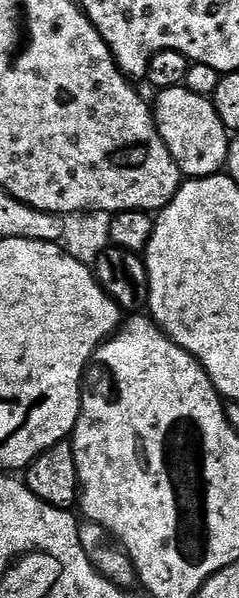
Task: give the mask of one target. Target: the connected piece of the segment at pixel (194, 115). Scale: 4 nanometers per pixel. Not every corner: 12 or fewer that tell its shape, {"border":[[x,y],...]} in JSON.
{"border":[[185,85],[152,99],[154,130],[190,179],[219,174],[212,107]]}

